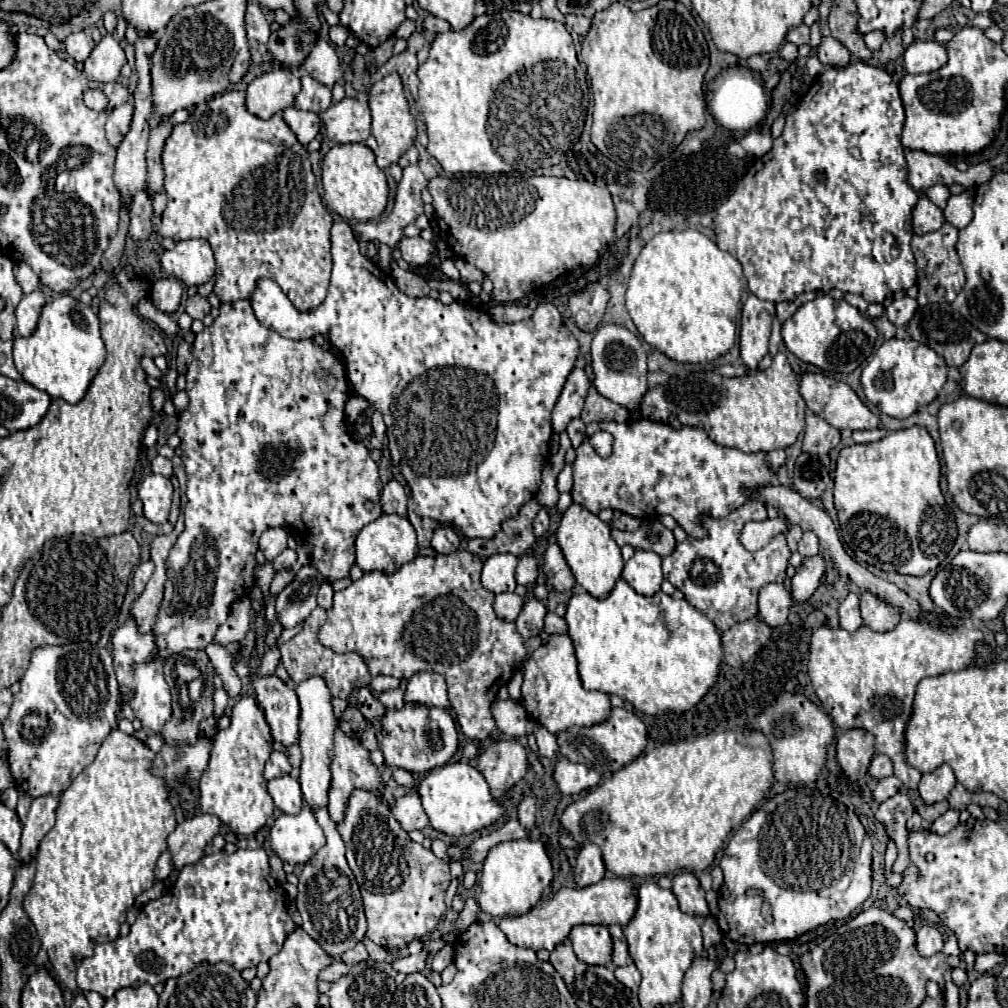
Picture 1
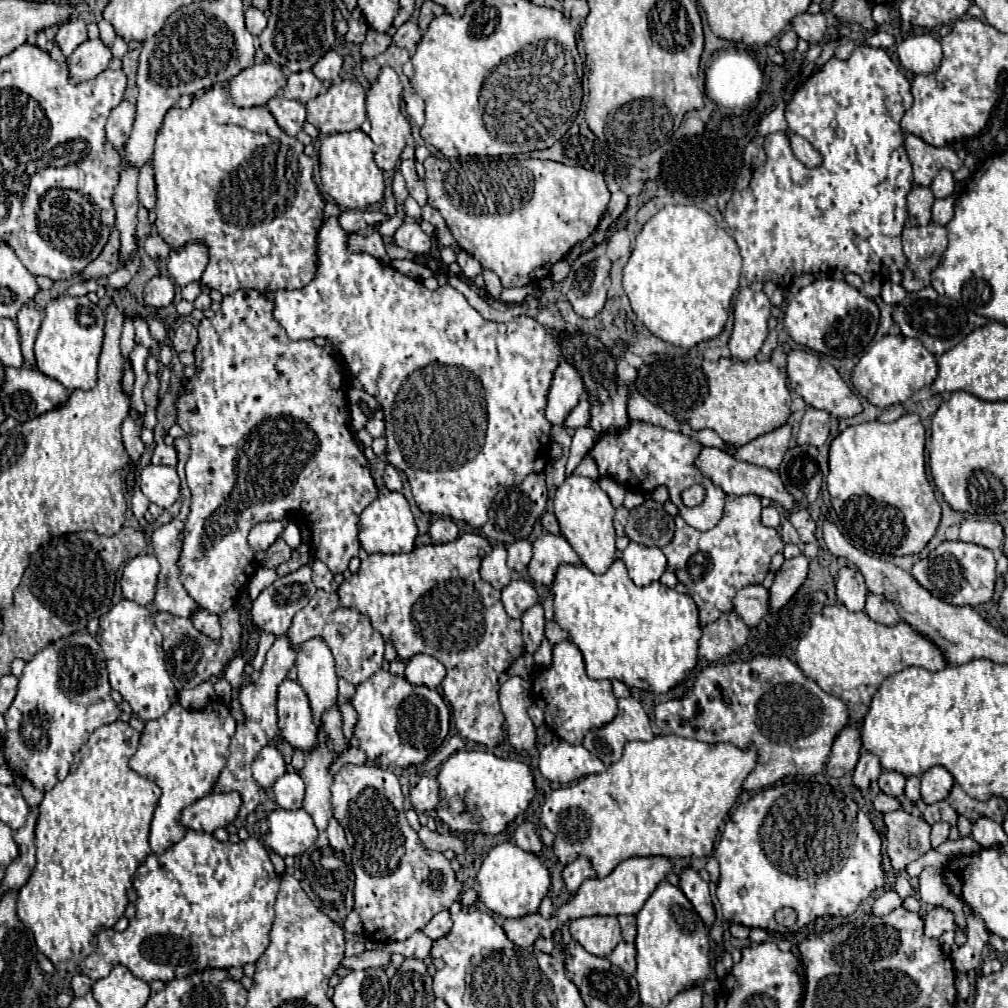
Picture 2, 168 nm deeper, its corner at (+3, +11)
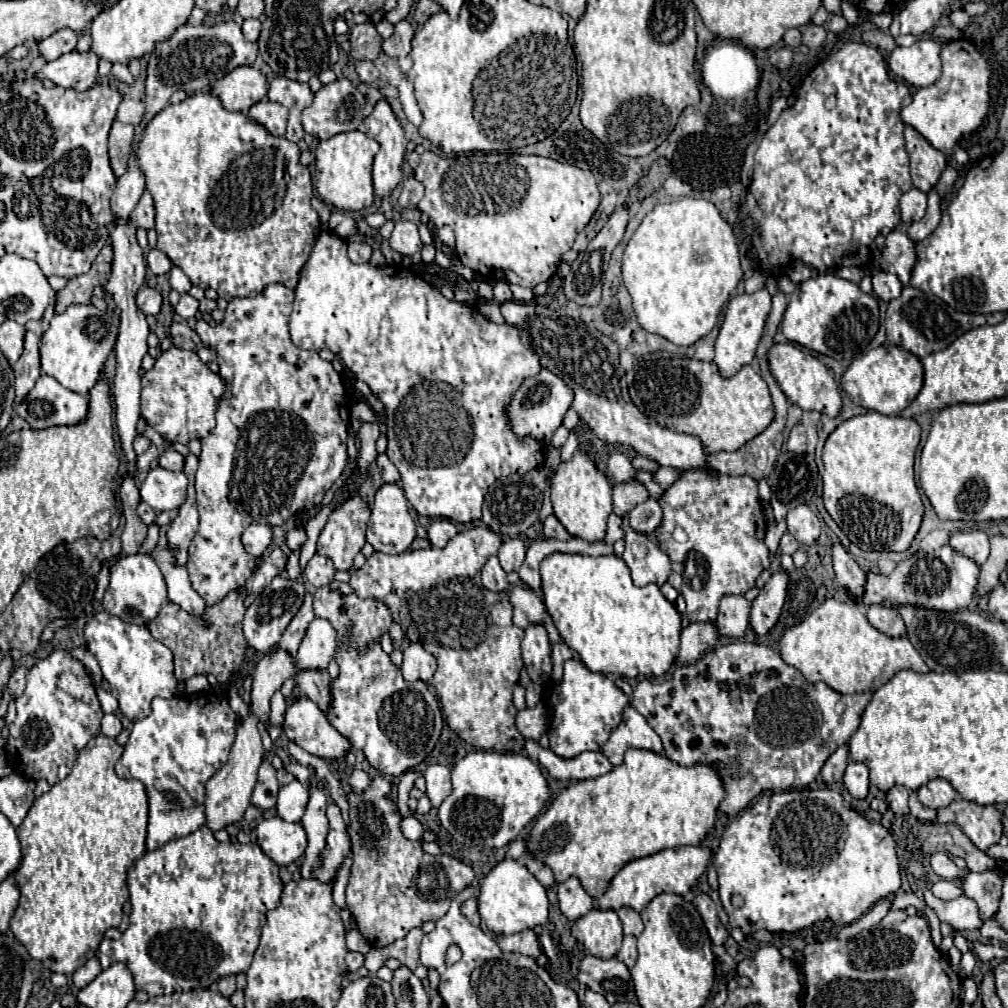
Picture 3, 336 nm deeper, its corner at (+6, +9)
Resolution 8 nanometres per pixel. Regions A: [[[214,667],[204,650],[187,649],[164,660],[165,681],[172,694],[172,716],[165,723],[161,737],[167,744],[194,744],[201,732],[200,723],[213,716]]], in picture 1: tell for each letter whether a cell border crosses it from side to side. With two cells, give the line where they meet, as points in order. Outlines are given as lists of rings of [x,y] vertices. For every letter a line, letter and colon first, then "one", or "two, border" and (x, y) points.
A: one

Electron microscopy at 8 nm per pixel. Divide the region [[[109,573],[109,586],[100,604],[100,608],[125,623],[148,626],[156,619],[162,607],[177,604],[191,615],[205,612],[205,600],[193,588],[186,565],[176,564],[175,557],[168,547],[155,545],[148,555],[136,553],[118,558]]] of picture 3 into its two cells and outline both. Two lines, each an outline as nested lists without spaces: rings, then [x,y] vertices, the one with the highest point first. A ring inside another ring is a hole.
[[[155,545],[150,553],[158,563],[167,584],[168,599],[191,615],[201,615],[205,612],[205,600],[193,588],[186,565],[176,564],[175,557],[168,547]]]
[[[136,553],[118,558],[109,573],[109,586],[100,608],[125,623],[148,626],[156,619],[162,607],[170,604],[168,589],[158,563],[147,553]]]

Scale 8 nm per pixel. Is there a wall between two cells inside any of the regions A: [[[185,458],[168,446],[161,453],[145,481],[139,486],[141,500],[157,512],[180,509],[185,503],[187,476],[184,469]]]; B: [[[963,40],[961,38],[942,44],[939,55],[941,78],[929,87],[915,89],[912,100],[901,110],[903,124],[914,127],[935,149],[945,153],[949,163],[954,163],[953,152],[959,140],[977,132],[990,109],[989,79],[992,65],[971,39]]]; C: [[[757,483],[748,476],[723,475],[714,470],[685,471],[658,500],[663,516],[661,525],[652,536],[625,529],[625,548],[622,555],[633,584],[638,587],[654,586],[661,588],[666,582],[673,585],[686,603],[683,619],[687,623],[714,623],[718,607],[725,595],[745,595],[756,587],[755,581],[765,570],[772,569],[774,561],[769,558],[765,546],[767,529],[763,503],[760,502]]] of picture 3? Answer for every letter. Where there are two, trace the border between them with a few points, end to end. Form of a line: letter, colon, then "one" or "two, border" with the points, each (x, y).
A: two, border (156, 464), (168, 470), (182, 472)
B: one
C: two, border (652, 536), (670, 561), (671, 569), (667, 577), (668, 581)

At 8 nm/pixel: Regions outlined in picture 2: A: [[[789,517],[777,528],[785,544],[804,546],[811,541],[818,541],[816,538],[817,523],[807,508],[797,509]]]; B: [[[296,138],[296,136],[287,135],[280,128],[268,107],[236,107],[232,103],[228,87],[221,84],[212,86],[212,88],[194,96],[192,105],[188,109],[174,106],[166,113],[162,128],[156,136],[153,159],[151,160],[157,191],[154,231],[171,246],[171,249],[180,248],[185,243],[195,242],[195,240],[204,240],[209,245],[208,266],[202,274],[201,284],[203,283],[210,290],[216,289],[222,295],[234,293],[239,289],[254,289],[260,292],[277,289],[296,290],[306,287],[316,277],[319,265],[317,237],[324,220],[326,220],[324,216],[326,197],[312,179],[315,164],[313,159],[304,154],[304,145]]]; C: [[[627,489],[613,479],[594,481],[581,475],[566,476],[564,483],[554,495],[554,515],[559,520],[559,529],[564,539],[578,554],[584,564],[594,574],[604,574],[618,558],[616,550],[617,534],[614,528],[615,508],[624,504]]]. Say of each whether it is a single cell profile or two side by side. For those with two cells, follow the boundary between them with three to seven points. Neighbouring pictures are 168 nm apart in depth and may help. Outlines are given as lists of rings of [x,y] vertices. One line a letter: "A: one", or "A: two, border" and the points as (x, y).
A: two, border (789, 519), (797, 532), (801, 545)
B: one
C: two, border (599, 481), (599, 486), (614, 508)

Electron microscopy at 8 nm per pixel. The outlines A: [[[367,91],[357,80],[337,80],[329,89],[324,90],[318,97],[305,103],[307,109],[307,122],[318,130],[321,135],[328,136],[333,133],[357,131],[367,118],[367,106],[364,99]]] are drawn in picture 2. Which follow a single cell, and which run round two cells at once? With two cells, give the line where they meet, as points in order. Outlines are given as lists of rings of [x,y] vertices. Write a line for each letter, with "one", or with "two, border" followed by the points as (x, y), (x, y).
A: one

